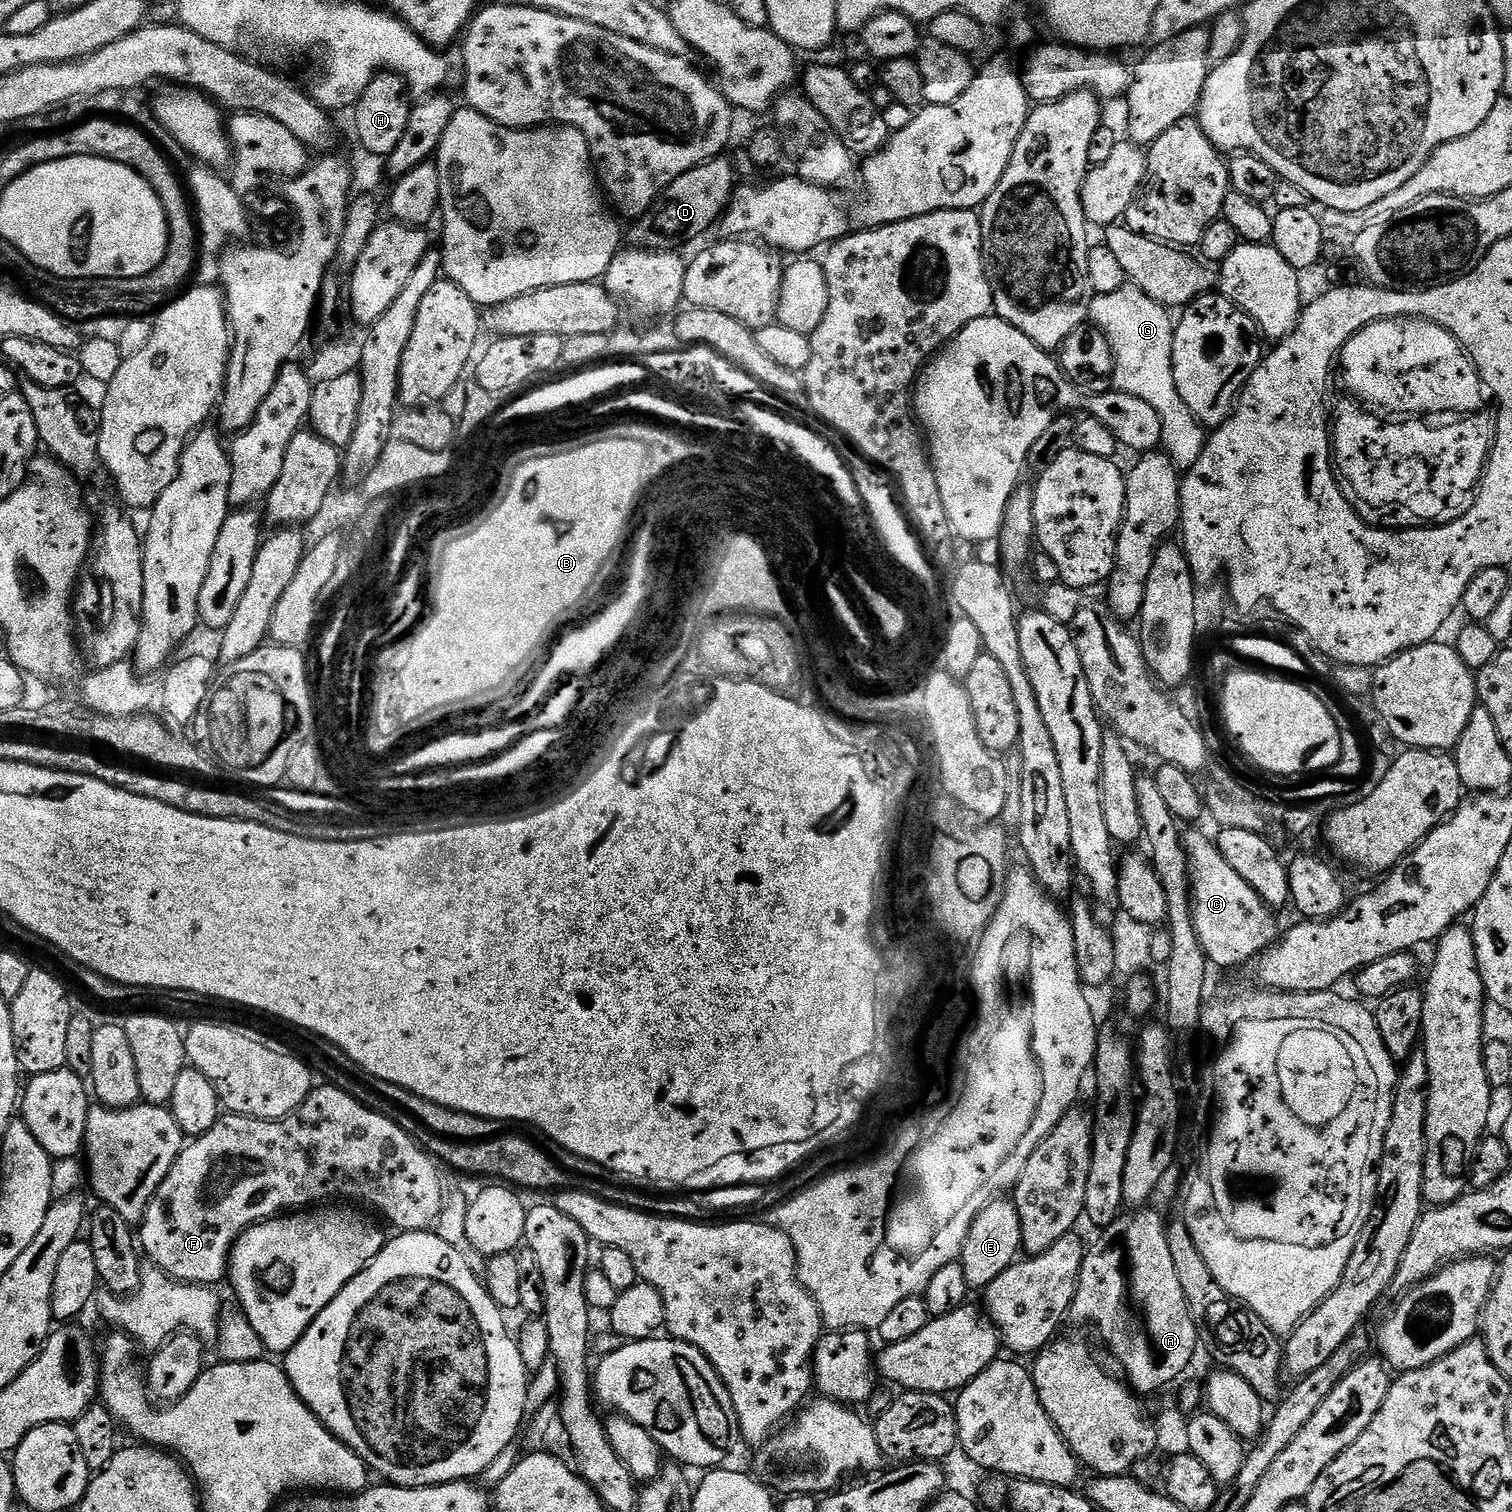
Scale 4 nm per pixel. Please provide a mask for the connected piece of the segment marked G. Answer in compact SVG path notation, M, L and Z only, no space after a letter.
M1125 286L1110 294L1093 295L1090 320L1095 327L1103 330L1112 347L1116 363L1112 372L1115 391L1134 394L1134 398L1142 398L1142 402L1150 402L1150 406L1154 406L1162 426L1163 451L1181 473L1190 471L1204 449L1206 429L1194 418L1194 414L1190 414L1190 406L1182 402L1182 394L1178 394L1178 386L1174 386L1173 313L1154 302L1154 298L1142 290Z

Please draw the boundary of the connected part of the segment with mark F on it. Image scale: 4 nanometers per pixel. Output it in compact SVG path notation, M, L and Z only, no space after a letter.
M313 1087L312 1093L302 1102L302 1106L298 1106L289 1116L283 1116L280 1120L255 1120L249 1116L221 1115L209 1132L195 1137L181 1150L180 1157L174 1162L170 1174L166 1174L162 1186L158 1186L154 1198L148 1203L148 1208L144 1211L144 1216L138 1225L138 1244L143 1255L147 1259L149 1256L152 1259L149 1261L155 1267L163 1270L172 1279L180 1281L181 1284L216 1286L219 1285L220 1279L223 1281L227 1277L228 1256L232 1253L232 1247L236 1245L236 1239L247 1228L261 1224L263 1220L271 1220L281 1214L291 1213L293 1210L308 1210L313 1206L323 1205L325 1202L351 1202L365 1209L373 1208L377 1212L375 1215L381 1221L389 1220L396 1227L397 1233L429 1231L439 1221L440 1211L444 1209L446 1203L446 1187L444 1188L444 1180L440 1177L442 1170L437 1161L433 1160L413 1139L413 1133L408 1128L407 1130L399 1128L390 1117L384 1116L388 1114L369 1106L365 1101L357 1100L348 1092L343 1092L341 1088L323 1087Z

